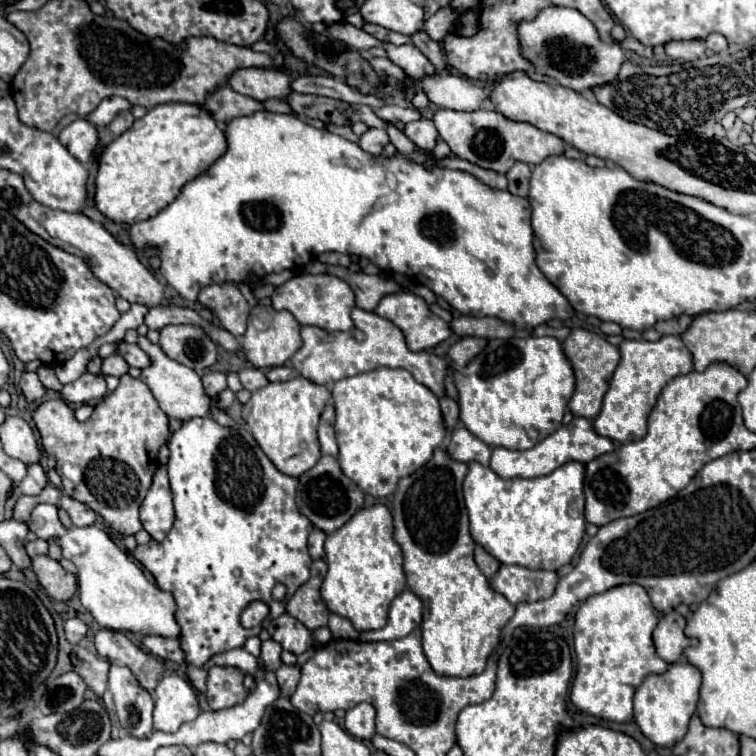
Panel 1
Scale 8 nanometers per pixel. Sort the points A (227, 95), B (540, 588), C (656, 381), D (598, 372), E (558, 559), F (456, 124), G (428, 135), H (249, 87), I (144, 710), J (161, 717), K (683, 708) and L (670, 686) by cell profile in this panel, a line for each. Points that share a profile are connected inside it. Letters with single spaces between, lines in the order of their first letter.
A
B
C
D
E
F
G
H
I
J
K L

